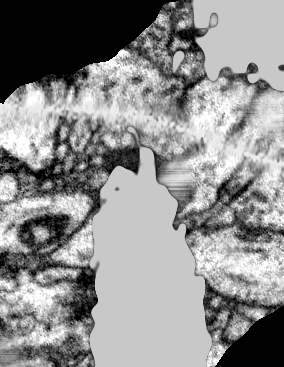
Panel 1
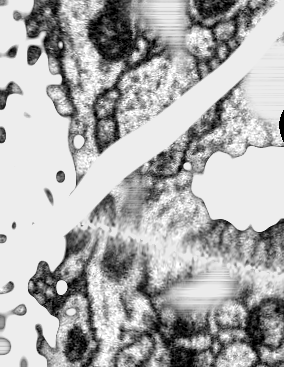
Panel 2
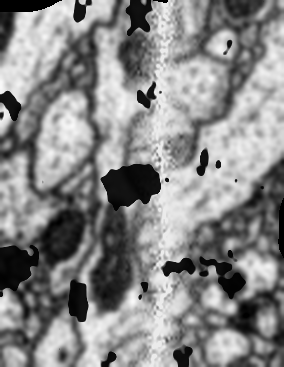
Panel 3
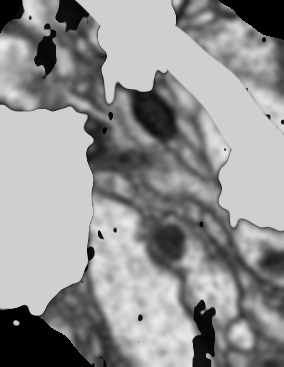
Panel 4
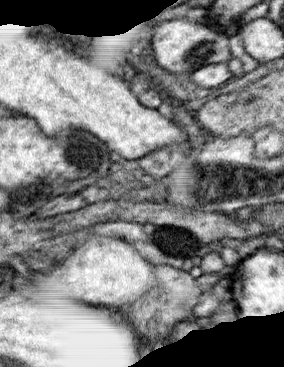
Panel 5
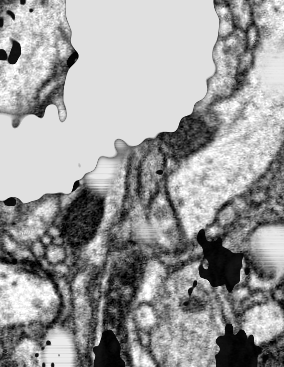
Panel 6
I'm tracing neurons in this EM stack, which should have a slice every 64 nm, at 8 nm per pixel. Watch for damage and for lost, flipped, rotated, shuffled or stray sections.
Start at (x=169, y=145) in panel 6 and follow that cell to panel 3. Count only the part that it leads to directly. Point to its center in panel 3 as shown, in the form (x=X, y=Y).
(x=193, y=92)

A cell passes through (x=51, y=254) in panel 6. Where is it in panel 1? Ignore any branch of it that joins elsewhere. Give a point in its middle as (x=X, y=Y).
(x=80, y=134)

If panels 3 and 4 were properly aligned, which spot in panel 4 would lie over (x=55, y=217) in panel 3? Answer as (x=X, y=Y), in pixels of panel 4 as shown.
(x=176, y=117)

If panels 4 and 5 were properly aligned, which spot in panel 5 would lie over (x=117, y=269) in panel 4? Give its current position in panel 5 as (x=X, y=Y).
(x=101, y=104)

